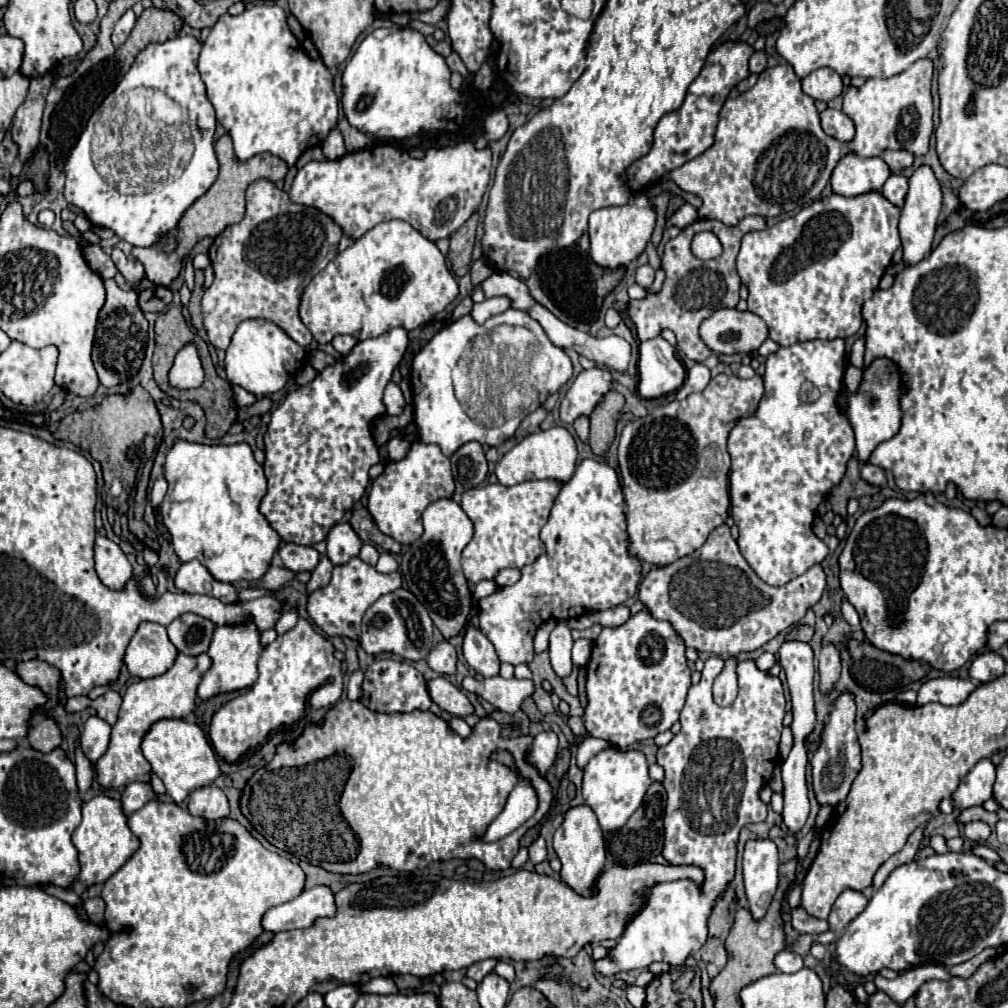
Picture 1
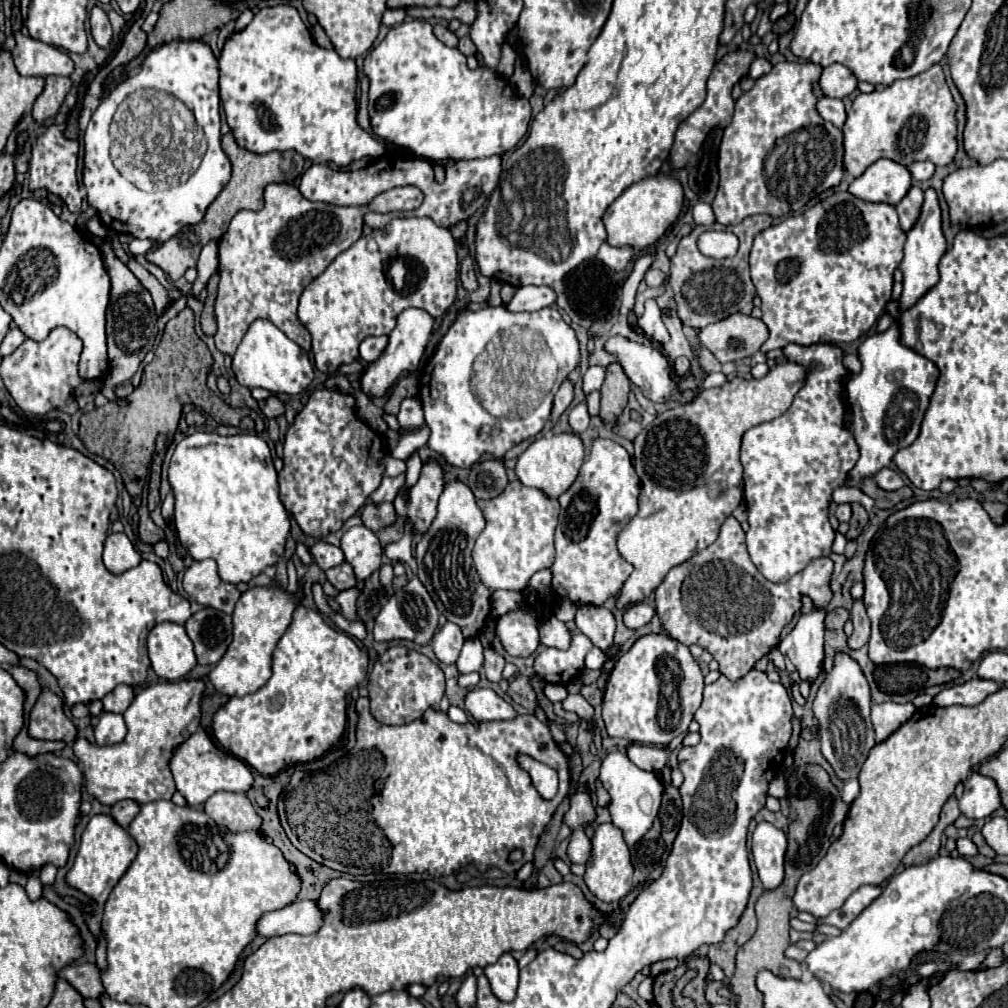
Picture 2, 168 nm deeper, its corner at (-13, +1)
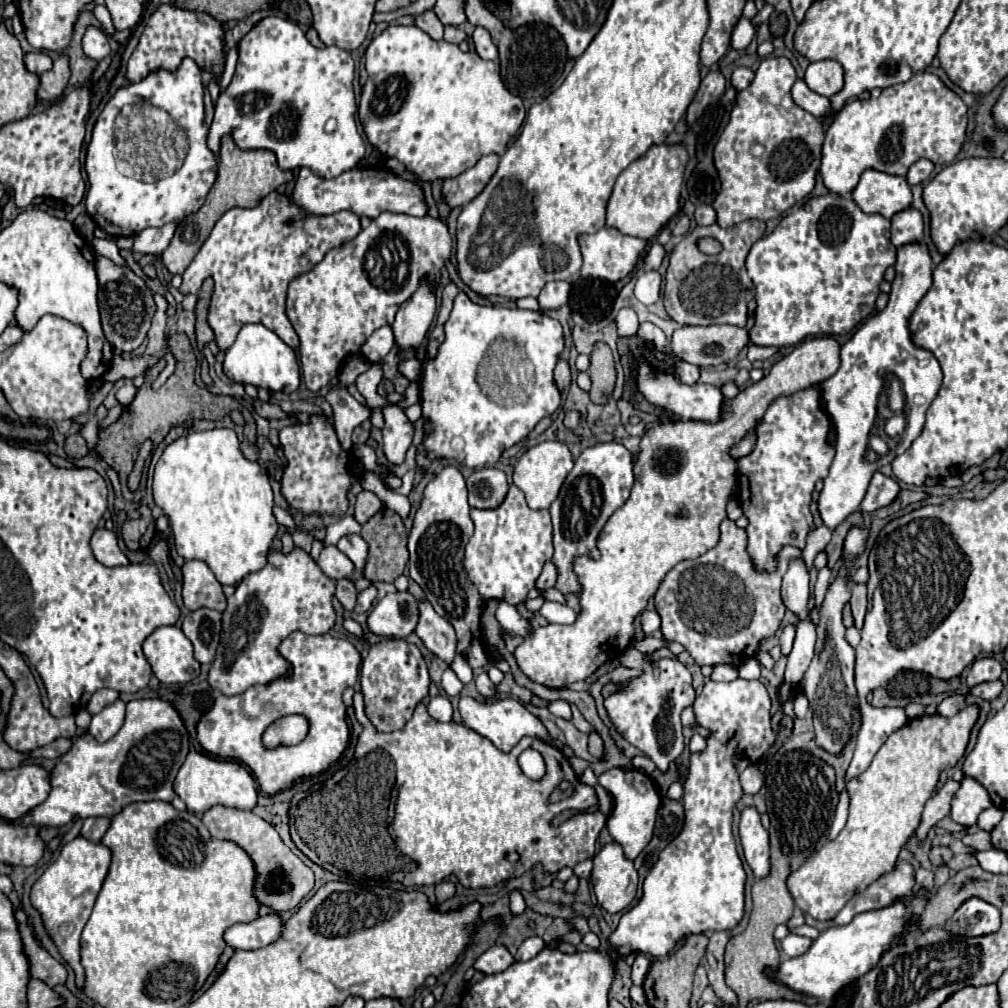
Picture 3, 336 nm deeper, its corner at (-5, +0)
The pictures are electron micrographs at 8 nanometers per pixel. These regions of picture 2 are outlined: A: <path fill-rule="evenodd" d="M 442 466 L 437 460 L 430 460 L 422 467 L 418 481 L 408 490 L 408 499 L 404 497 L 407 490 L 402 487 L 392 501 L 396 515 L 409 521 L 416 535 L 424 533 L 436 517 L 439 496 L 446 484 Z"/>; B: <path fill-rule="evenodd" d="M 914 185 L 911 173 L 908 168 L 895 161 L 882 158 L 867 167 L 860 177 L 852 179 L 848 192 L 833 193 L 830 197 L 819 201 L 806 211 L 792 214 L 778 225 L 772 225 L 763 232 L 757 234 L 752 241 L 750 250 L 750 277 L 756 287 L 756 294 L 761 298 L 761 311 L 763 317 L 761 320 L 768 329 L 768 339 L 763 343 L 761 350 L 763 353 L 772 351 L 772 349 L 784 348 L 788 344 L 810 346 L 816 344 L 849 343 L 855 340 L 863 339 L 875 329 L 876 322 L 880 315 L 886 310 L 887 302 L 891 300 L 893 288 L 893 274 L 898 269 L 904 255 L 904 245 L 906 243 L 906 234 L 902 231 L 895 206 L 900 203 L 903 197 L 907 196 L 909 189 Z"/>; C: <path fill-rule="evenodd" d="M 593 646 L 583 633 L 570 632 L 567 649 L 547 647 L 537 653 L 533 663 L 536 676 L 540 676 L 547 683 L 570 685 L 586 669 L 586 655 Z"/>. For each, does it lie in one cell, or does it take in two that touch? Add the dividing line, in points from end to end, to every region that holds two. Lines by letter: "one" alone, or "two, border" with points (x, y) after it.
A: one
B: two, border (848, 192), (866, 201), (886, 202), (894, 206)
C: one

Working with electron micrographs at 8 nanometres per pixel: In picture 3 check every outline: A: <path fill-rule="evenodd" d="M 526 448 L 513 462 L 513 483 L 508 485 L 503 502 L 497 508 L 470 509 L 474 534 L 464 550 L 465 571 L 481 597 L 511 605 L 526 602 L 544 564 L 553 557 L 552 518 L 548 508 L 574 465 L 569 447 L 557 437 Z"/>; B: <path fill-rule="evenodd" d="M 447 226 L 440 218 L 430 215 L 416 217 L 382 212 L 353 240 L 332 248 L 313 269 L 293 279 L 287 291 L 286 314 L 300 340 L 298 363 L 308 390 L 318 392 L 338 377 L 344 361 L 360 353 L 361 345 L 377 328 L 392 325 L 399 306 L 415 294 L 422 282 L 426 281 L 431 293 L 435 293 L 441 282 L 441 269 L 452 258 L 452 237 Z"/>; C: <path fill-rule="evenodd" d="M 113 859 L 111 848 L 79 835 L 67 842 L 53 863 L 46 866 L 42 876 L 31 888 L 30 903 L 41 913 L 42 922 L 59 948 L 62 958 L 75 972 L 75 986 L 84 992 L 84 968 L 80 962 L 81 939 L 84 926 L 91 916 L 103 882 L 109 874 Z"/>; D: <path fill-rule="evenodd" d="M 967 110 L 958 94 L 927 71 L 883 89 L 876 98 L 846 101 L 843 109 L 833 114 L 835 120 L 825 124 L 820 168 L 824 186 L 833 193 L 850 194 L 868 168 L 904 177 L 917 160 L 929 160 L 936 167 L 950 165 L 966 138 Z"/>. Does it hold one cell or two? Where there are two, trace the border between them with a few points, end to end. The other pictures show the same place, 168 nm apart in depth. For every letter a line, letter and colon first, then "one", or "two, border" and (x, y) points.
A: two, border (512, 484), (516, 485), (523, 492), (526, 503), (530, 507), (533, 509), (547, 509)
B: one
C: one
D: one

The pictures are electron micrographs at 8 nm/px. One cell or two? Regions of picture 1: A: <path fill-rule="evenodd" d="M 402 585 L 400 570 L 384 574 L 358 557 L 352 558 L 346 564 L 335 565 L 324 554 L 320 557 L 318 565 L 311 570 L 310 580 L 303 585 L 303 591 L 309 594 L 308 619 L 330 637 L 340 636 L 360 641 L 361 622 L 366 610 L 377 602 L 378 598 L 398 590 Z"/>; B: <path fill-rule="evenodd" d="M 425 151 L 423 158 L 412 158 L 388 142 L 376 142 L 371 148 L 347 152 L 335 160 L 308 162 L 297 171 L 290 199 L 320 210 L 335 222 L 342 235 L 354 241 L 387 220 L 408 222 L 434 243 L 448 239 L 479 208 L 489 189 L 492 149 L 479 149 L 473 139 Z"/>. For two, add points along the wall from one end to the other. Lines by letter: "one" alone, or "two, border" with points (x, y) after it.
A: two, border (334, 564), (331, 569), (330, 579), (309, 595)
B: one

